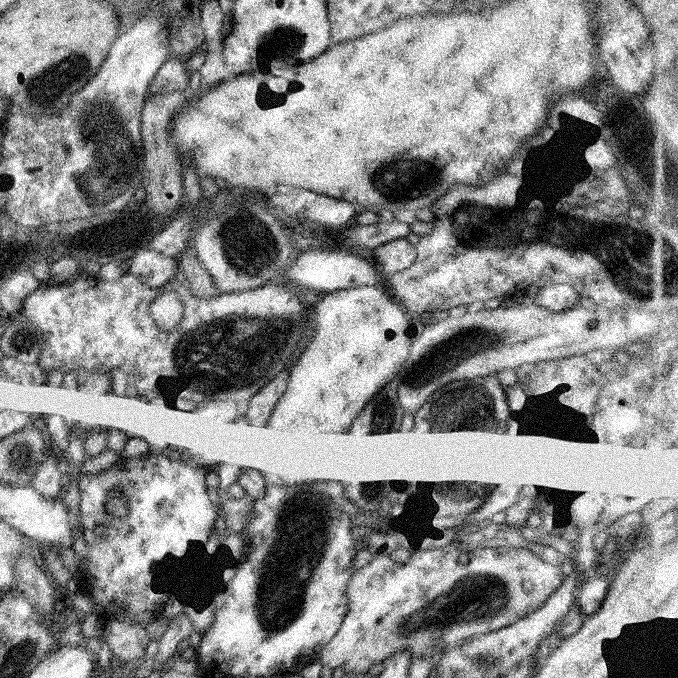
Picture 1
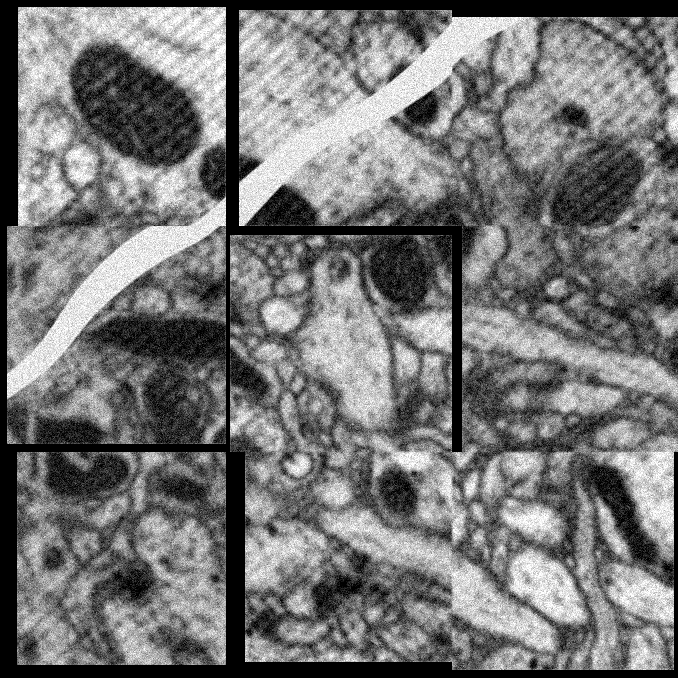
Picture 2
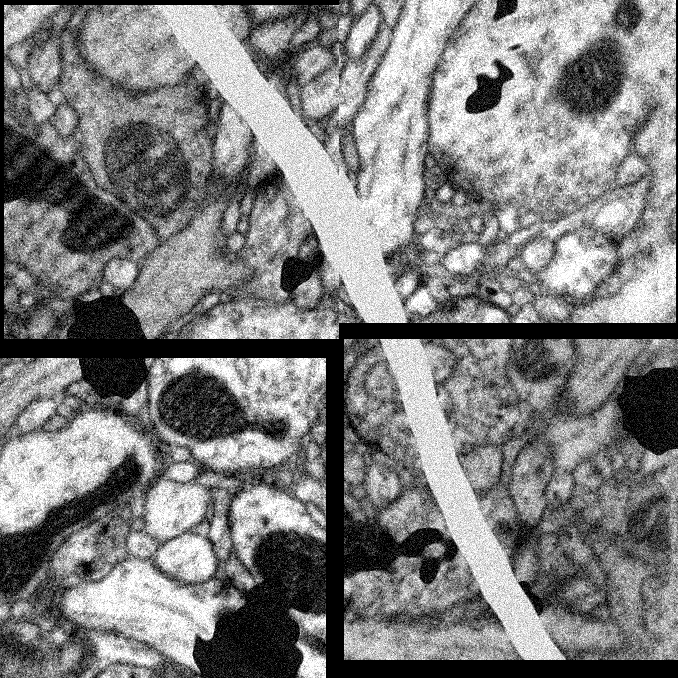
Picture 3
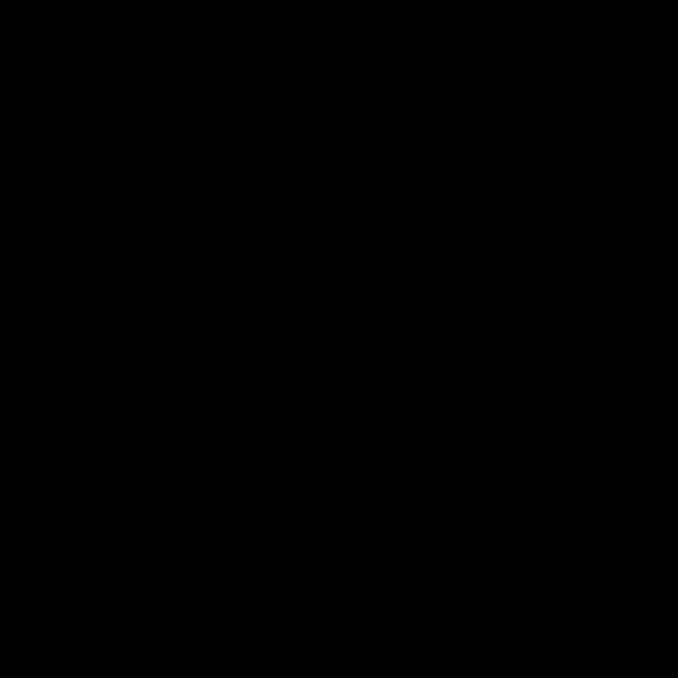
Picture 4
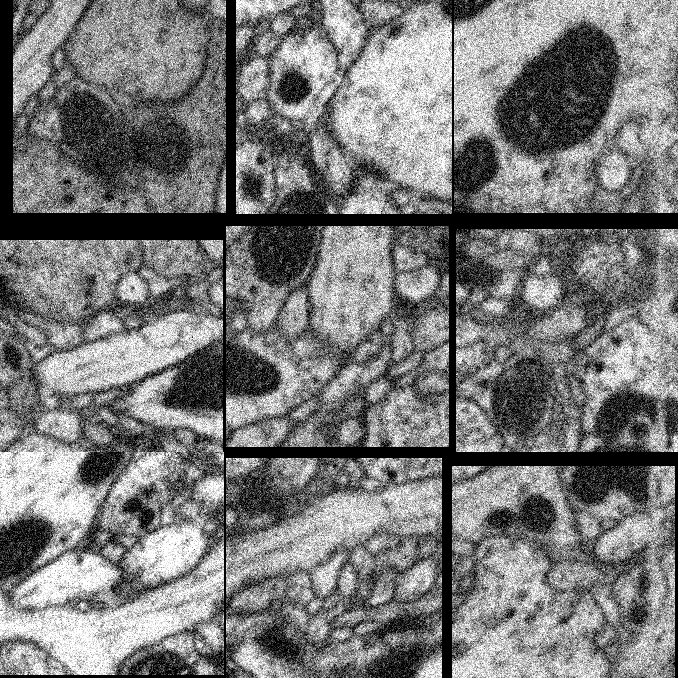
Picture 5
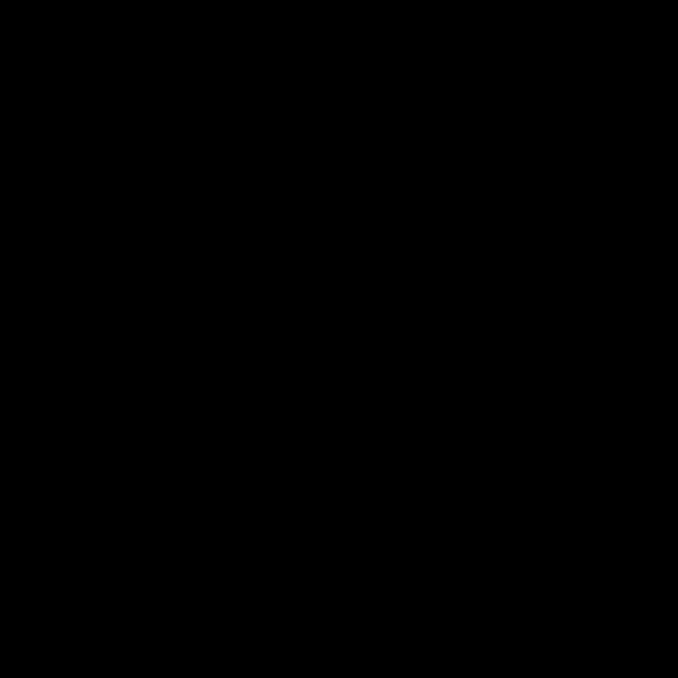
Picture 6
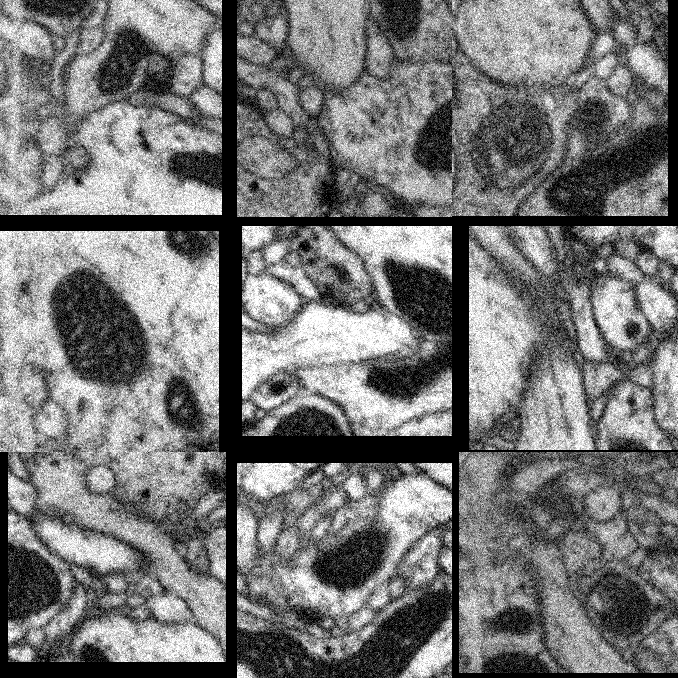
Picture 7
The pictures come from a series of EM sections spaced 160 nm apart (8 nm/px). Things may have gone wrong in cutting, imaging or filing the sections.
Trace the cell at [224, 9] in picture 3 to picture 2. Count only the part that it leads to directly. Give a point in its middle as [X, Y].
[587, 87]

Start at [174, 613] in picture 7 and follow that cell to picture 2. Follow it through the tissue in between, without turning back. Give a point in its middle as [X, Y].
[619, 434]

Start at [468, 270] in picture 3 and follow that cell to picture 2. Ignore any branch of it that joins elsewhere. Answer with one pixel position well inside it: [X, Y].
[279, 315]

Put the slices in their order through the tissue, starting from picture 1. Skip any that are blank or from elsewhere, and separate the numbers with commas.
1, 2, 5, 7, 3

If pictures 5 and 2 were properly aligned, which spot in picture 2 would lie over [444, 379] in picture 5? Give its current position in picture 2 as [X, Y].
[244, 405]

